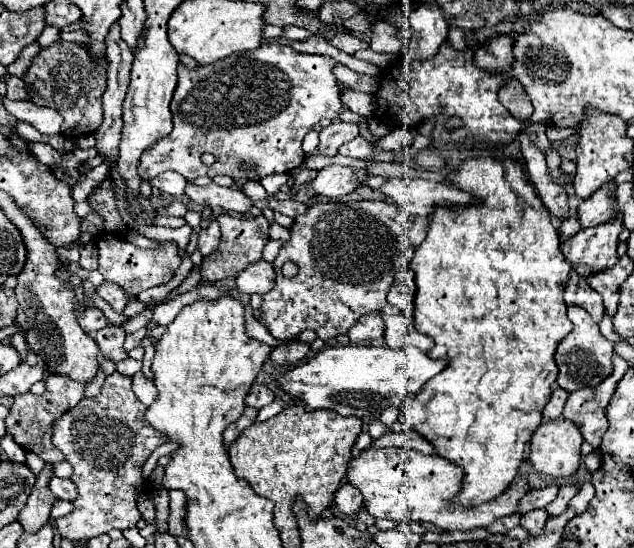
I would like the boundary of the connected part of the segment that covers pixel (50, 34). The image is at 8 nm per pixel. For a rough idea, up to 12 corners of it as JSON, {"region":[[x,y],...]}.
{"region":[[47,27],[37,43],[49,47],[59,39],[59,29]]}

